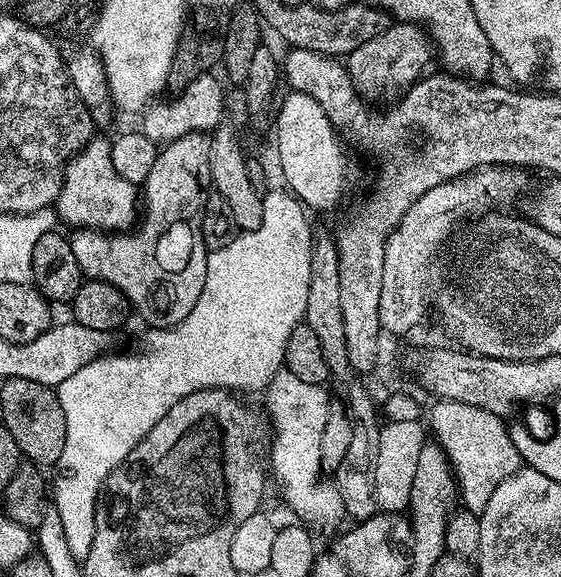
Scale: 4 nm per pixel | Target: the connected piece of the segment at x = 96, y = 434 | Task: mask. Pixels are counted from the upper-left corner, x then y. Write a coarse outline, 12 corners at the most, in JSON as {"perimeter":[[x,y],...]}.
{"perimeter":[[287,188],[209,252],[141,353],[58,387],[50,497],[94,543],[108,477],[178,399],[259,394],[304,321],[314,228]]}

